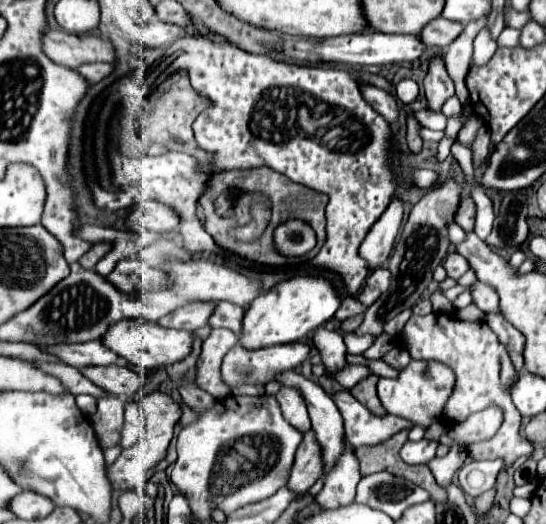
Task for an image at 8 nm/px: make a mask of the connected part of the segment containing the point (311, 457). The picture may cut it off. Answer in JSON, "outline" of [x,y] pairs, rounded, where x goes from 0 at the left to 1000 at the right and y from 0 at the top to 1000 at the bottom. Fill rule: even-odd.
{"outline":[[[568,819],[546,853],[535,906],[527,914],[527,929],[546,945],[557,945],[564,929],[571,929],[590,910],[590,899],[593,899],[590,849],[582,845],[579,826]]]}

